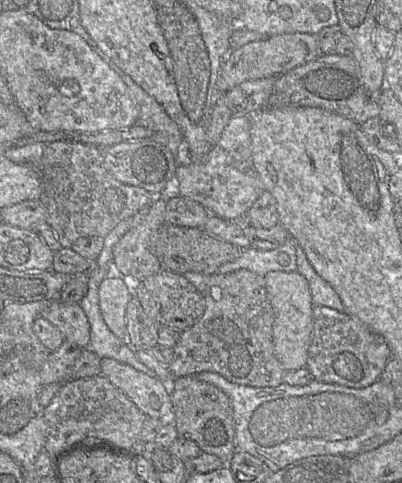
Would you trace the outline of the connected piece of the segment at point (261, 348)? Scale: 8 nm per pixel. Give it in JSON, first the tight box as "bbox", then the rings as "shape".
{"bbox":[168,269,285,388],"shape":[[[247,269],[227,274],[215,273],[209,276],[203,297],[205,300],[203,316],[192,327],[180,333],[173,347],[174,359],[168,366],[172,377],[190,376],[207,371],[218,373],[238,385],[267,388],[282,384],[285,370],[274,353],[273,311],[266,293],[265,278]]]}

